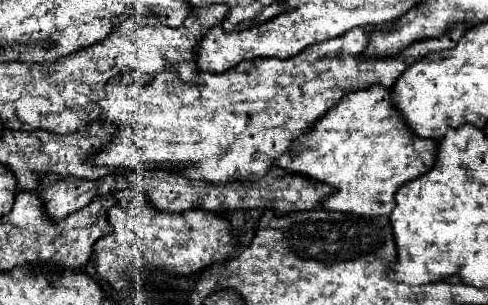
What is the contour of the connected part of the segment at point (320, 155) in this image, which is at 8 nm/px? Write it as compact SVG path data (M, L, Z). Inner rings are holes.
M371 85L369 89L359 89L345 95L335 109L319 119L319 123L311 131L301 135L291 145L291 149L281 159L277 159L277 167L335 187L337 193L329 195L329 199L323 201L323 209L355 215L391 215L397 189L407 181L431 171L435 159L437 143L433 139L419 139L419 135L415 135L415 131L407 127L407 123L403 121L403 117L399 117L399 111L395 109L391 89L383 85Z

